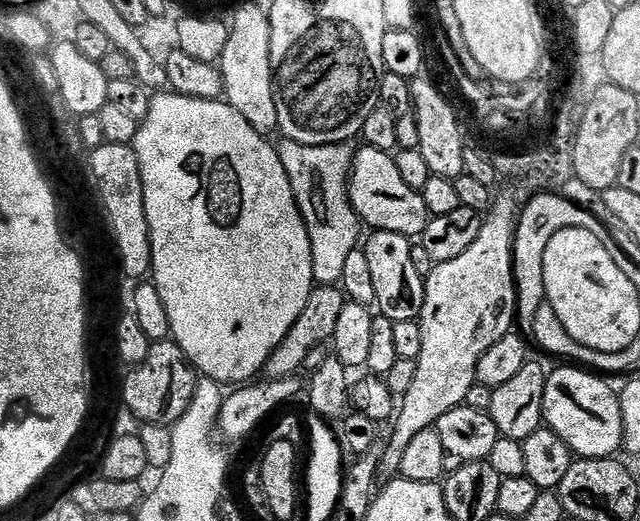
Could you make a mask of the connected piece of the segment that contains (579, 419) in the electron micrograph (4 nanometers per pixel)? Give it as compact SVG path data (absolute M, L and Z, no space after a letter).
M564 364L561 370L552 370L546 384L546 400L544 401L544 426L554 431L572 449L576 458L611 458L621 453L624 445L624 420L620 407L619 393L611 390L599 373L577 368L572 364Z

